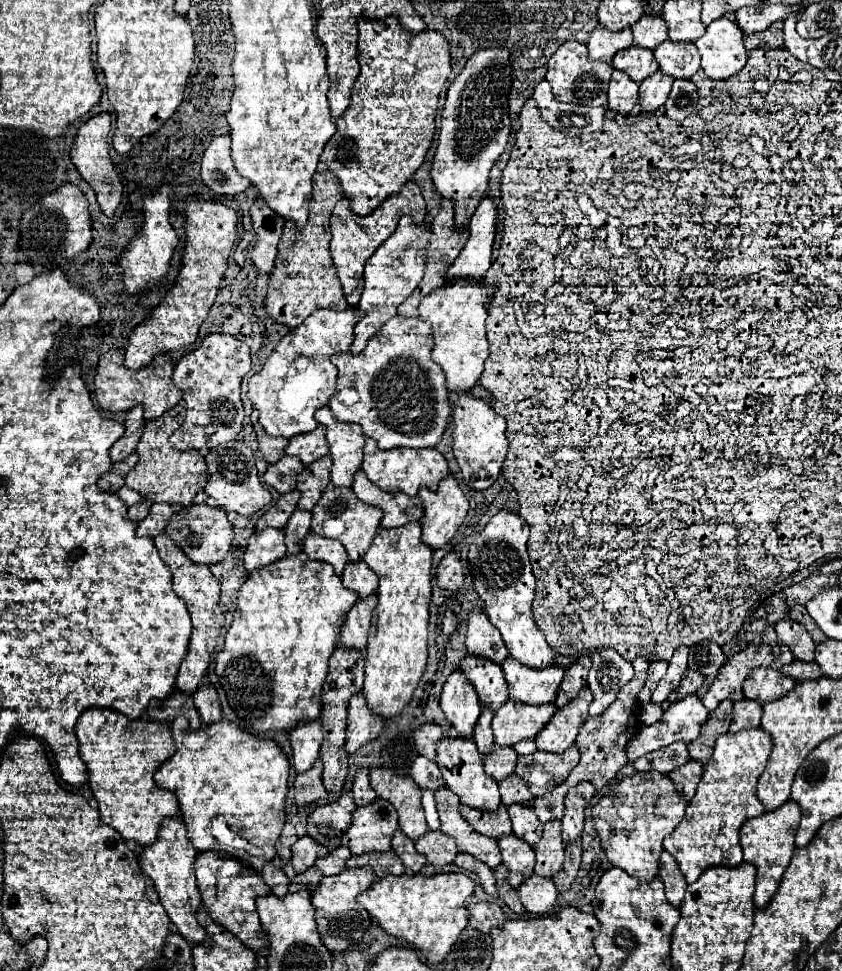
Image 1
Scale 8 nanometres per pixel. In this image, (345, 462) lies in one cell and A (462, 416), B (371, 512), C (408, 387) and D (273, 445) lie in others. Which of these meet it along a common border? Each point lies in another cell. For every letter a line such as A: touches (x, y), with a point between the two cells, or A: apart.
A: apart
B: touches (339, 486)
C: touches (346, 421)
D: apart

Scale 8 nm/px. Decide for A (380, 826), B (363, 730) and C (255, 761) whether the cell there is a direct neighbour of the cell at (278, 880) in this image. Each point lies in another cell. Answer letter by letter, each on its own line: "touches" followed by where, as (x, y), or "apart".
A: apart
B: apart
C: touches (264, 864)

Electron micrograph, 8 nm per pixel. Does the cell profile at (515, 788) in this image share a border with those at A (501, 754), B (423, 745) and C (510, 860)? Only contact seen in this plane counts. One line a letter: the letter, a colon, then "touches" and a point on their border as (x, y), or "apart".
A: touches (506, 776)
B: apart
C: apart

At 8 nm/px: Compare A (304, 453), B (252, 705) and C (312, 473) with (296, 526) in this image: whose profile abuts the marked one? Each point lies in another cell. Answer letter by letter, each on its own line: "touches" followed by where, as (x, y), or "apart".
A: apart
B: touches (294, 554)
C: touches (303, 509)

